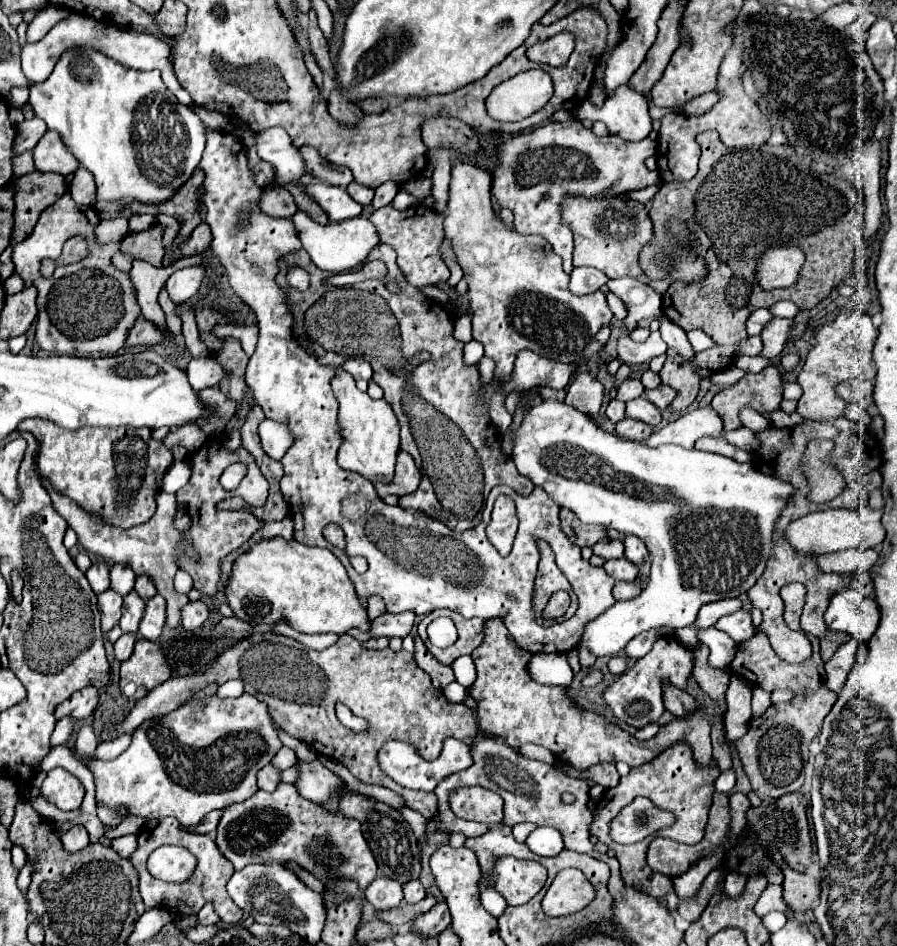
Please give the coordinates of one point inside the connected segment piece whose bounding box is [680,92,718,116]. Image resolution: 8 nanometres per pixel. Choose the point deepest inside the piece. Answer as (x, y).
(699, 105)

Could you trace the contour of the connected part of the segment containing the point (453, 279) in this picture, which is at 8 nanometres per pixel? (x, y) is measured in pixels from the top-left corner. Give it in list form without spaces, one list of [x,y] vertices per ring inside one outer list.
[[[446,242],[442,244],[442,256],[444,256],[444,260],[446,260],[446,264],[448,264],[450,272],[452,272],[452,276],[450,276],[450,280],[448,280],[448,288],[456,288],[456,284],[462,280],[462,268],[456,264],[454,254],[450,254]]]

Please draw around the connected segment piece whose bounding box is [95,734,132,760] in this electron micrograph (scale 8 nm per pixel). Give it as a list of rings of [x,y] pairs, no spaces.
[[[125,734],[116,740],[98,744],[95,750],[95,757],[101,760],[111,760],[121,754],[132,740],[132,734]]]

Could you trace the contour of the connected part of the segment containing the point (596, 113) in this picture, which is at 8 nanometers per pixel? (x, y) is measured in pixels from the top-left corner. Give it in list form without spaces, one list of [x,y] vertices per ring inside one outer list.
[[[628,84],[616,88],[601,108],[591,106],[588,100],[584,100],[572,113],[578,120],[604,122],[610,134],[616,134],[628,142],[640,142],[652,132],[648,100],[640,94],[634,94]]]

